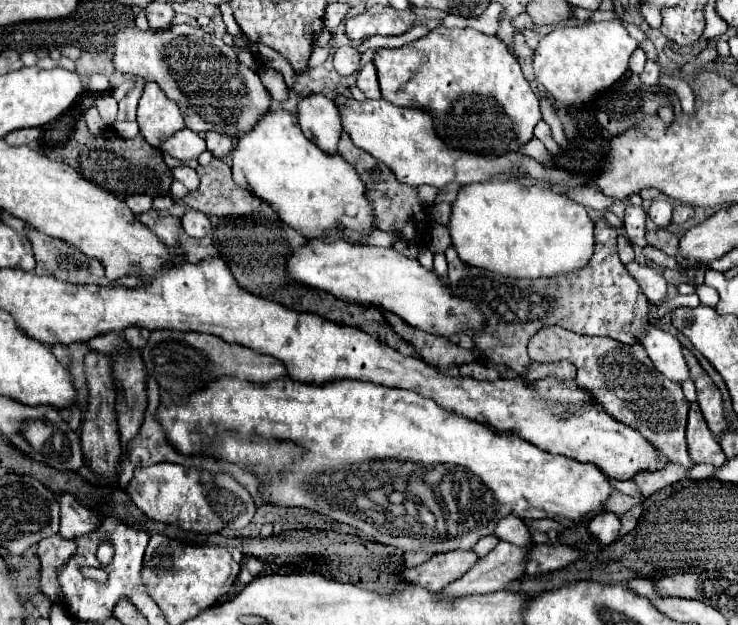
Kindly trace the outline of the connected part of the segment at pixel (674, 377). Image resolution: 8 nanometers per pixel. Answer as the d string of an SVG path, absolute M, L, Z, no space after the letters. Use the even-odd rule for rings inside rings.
M650 325L646 337L642 339L642 345L664 377L674 383L684 383L690 377L686 359L682 355L682 345L674 335L656 325Z

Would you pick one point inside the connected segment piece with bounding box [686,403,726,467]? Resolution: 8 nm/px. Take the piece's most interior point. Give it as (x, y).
(702, 445)

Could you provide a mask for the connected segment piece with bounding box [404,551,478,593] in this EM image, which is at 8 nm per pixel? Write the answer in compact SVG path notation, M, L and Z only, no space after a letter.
M450 551L450 553L434 555L422 565L404 569L404 581L436 593L444 585L462 577L476 561L478 555L474 551Z

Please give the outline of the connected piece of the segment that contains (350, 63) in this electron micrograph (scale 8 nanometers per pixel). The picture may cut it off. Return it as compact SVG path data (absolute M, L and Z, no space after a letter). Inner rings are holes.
M352 45L338 47L334 53L334 69L340 75L350 77L352 73L356 73L360 69L360 53Z

